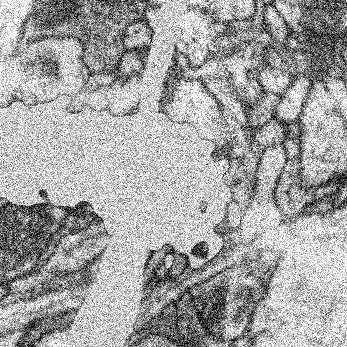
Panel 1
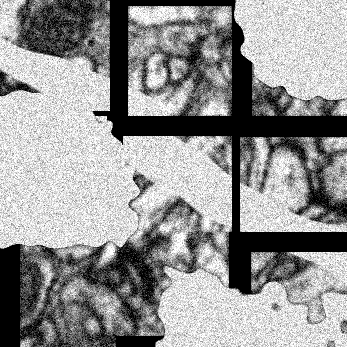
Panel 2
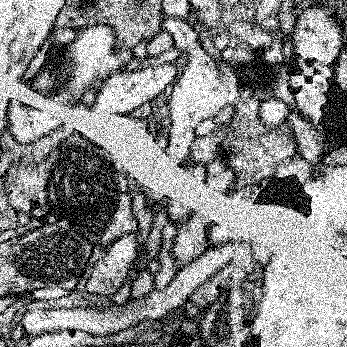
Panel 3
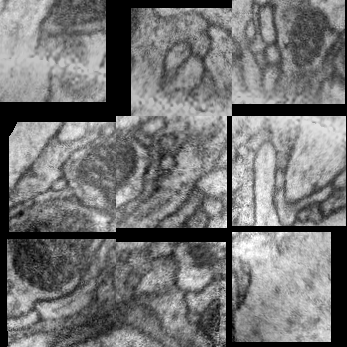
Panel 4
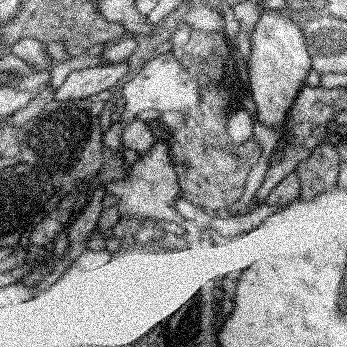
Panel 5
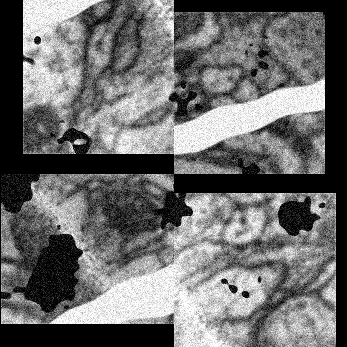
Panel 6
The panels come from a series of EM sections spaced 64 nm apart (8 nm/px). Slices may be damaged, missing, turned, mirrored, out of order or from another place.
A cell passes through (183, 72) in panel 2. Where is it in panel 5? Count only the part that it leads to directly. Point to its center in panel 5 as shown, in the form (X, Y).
(117, 55)

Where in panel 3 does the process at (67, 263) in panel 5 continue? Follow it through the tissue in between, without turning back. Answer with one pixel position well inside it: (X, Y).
(198, 94)

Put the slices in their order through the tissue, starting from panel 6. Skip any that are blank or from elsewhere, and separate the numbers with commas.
6, 2, 4, 1, 3, 5

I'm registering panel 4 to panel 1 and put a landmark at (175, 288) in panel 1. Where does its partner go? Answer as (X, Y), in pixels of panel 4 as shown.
(158, 291)

